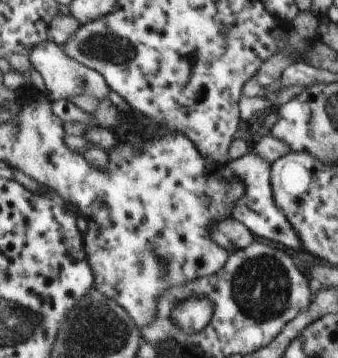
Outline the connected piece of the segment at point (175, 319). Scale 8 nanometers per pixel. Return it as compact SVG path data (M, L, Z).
M188 296L170 312L172 322L188 335L201 332L212 319L214 304L206 296Z

